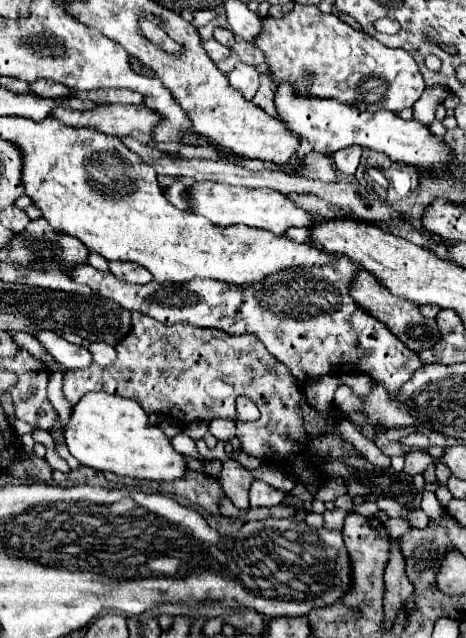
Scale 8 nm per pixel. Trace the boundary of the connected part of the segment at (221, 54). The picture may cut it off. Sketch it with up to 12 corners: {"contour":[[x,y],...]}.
{"contour":[[203,40],[203,48],[211,60],[227,58],[231,52],[217,40]]}

